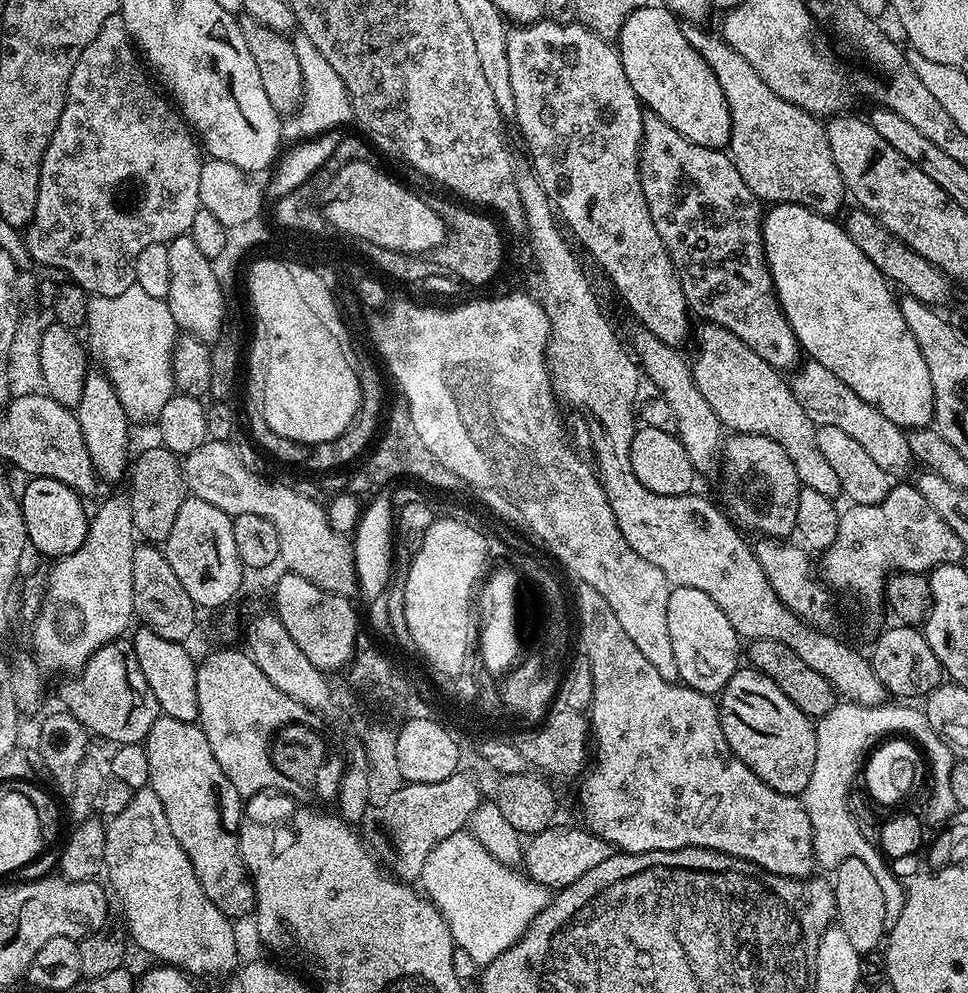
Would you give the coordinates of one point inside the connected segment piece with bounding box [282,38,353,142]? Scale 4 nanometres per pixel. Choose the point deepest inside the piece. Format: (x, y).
(325, 106)

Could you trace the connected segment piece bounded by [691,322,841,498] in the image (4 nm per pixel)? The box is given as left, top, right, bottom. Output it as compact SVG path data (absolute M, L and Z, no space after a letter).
M707 322L699 326L701 328L697 332L695 329L694 332L697 352L696 360L691 361L692 373L698 391L702 394L702 398L706 398L710 410L718 414L720 423L733 433L749 432L778 442L778 446L782 446L782 450L790 454L790 462L794 462L794 470L803 487L818 490L818 494L826 494L833 498L839 497L841 490L838 477L835 476L834 469L826 462L822 450L818 450L817 425L813 424L810 418L806 418L806 410L798 406L798 398L794 398L791 383L785 377L784 380L780 377L783 376L781 369L770 366L770 362L762 362L762 358L758 358L758 354L754 354L754 350L750 350L750 346L742 342L742 338L730 334L730 330Z

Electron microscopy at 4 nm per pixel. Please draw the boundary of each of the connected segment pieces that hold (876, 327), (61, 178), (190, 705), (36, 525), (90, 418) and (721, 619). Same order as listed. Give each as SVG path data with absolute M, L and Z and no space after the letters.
M773 204L764 212L764 223L761 224L760 229L764 239L764 257L776 287L776 301L786 314L794 334L798 338L803 355L807 359L822 362L822 366L826 366L826 370L830 370L830 374L838 374L838 378L842 378L842 382L846 382L846 386L850 386L850 390L854 390L854 394L858 394L858 398L862 398L862 402L870 402L870 406L882 410L882 414L886 418L890 418L890 422L894 422L898 427L905 430L929 427L934 420L934 390L930 382L930 370L926 366L926 358L922 358L922 350L918 350L918 342L914 338L914 334L910 334L910 326L906 326L906 318L902 318L902 310L897 297L895 295L892 297L891 290L893 291L893 289L888 280L847 236L845 225L840 222L835 224L836 222L833 217L811 212L806 206L797 204Z
M119 14L106 18L106 22L102 22L102 30L98 30L94 42L90 42L90 46L86 46L86 50L82 50L82 54L74 66L74 74L70 74L64 109L58 118L58 126L50 138L50 146L46 146L46 154L42 158L42 170L38 182L38 206L34 206L34 218L23 233L23 236L25 235L24 248L34 263L41 264L41 269L44 270L50 268L62 270L65 277L71 283L79 286L83 292L87 292L89 297L114 298L118 294L123 294L125 290L130 290L130 286L136 282L134 262L138 262L138 254L142 254L142 250L146 250L146 246L151 244L167 244L174 238L189 235L194 222L194 214L202 211L199 200L201 145L179 111L152 89L152 84L148 81L149 73L145 71L142 64L142 69L140 69L139 63L141 64L141 61L138 59L137 49L132 43L132 37L128 35L124 19Z
M143 626L137 627L131 633L130 639L134 654L138 658L138 666L142 666L142 674L146 674L146 682L150 682L150 690L154 690L154 698L158 702L161 713L170 718L178 718L178 722L197 723L200 718L197 661L192 660L191 654L184 649L185 645L179 640L162 638L162 634L154 634L154 630Z
M34 476L27 481L24 493L19 493L18 499L22 518L26 522L28 543L37 548L44 556L61 558L74 554L86 541L89 513L84 513L85 502L82 496L68 485L56 481L52 477Z
M89 371L86 382L82 386L82 402L78 402L74 413L97 477L101 481L120 480L123 476L125 479L130 468L130 421L126 410L122 410L122 402L118 402L118 394L114 386L103 371Z
M690 586L673 587L666 602L666 623L670 626L670 642L674 646L674 662L678 662L678 674L685 685L699 692L719 694L724 691L726 682L736 673L742 664L742 640L737 636L734 626L730 626L730 618L722 614L722 610L714 603L710 594L702 594L702 590L694 590Z

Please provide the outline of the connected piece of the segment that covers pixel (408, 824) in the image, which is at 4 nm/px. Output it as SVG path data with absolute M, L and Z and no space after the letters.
M458 770L450 778L442 778L442 782L404 782L386 798L384 805L371 809L370 822L372 820L377 834L388 840L416 840L419 836L439 838L465 831L481 803L475 778Z

